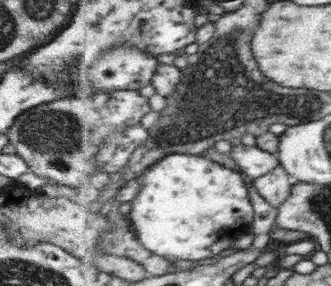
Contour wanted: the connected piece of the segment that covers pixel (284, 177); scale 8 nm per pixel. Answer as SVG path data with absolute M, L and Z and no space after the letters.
M283 165L254 181L260 195L273 207L282 205L292 196L295 181Z

